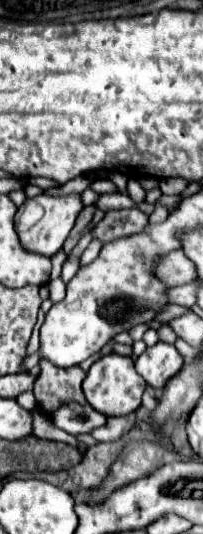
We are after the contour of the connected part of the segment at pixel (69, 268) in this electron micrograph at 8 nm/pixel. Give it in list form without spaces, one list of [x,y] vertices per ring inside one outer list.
[[[67,258],[67,262],[63,264],[63,272],[61,272],[63,282],[69,284],[69,280],[77,274],[77,270],[79,270],[79,260],[71,260],[71,258]]]

